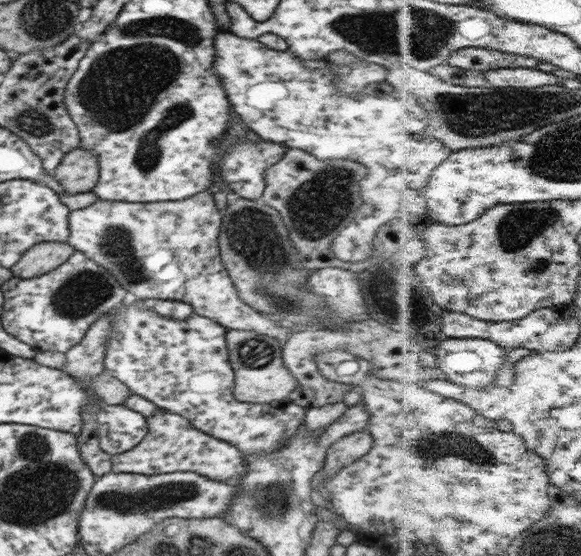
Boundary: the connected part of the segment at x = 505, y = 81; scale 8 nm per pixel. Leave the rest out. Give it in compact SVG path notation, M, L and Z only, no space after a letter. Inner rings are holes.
M514 68L492 69L486 73L490 86L538 88L549 84L562 84L562 78L539 69Z

